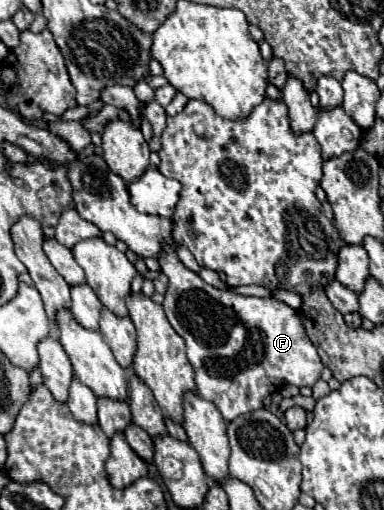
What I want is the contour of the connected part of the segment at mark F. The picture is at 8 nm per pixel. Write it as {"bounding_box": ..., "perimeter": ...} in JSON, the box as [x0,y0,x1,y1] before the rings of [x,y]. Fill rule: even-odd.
{"bounding_box":[158,247,324,421],"perimeter":[[[166,247],[162,259],[158,261],[162,265],[162,273],[170,279],[162,307],[170,325],[186,343],[188,361],[192,363],[196,373],[198,395],[214,403],[226,421],[234,421],[238,415],[262,409],[264,397],[272,395],[282,385],[312,387],[320,379],[324,365],[320,361],[316,347],[306,335],[300,315],[292,307],[274,297],[260,299],[244,297],[232,291],[220,291],[202,281],[190,269],[186,269],[172,247]]]}

